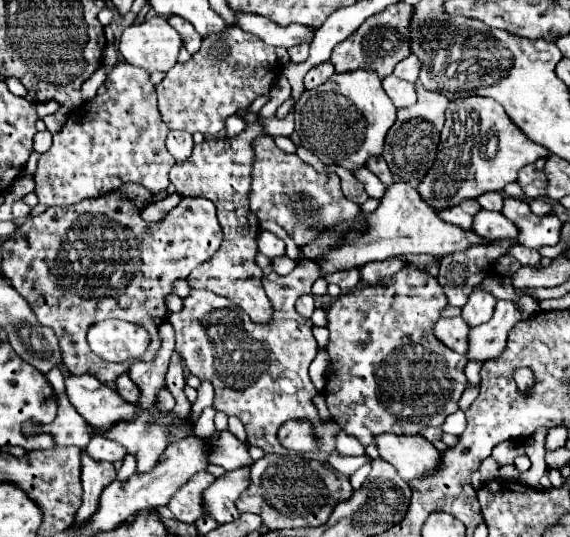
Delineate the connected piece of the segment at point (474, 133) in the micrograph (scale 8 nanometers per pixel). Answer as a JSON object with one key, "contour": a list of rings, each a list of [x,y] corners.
{"contour":[[[475,95],[457,99],[447,109],[437,161],[425,175],[425,181],[419,183],[419,195],[435,211],[441,211],[463,199],[479,197],[489,191],[501,191],[507,183],[517,179],[521,167],[537,159],[549,159],[549,149],[521,133],[501,103]]]}

